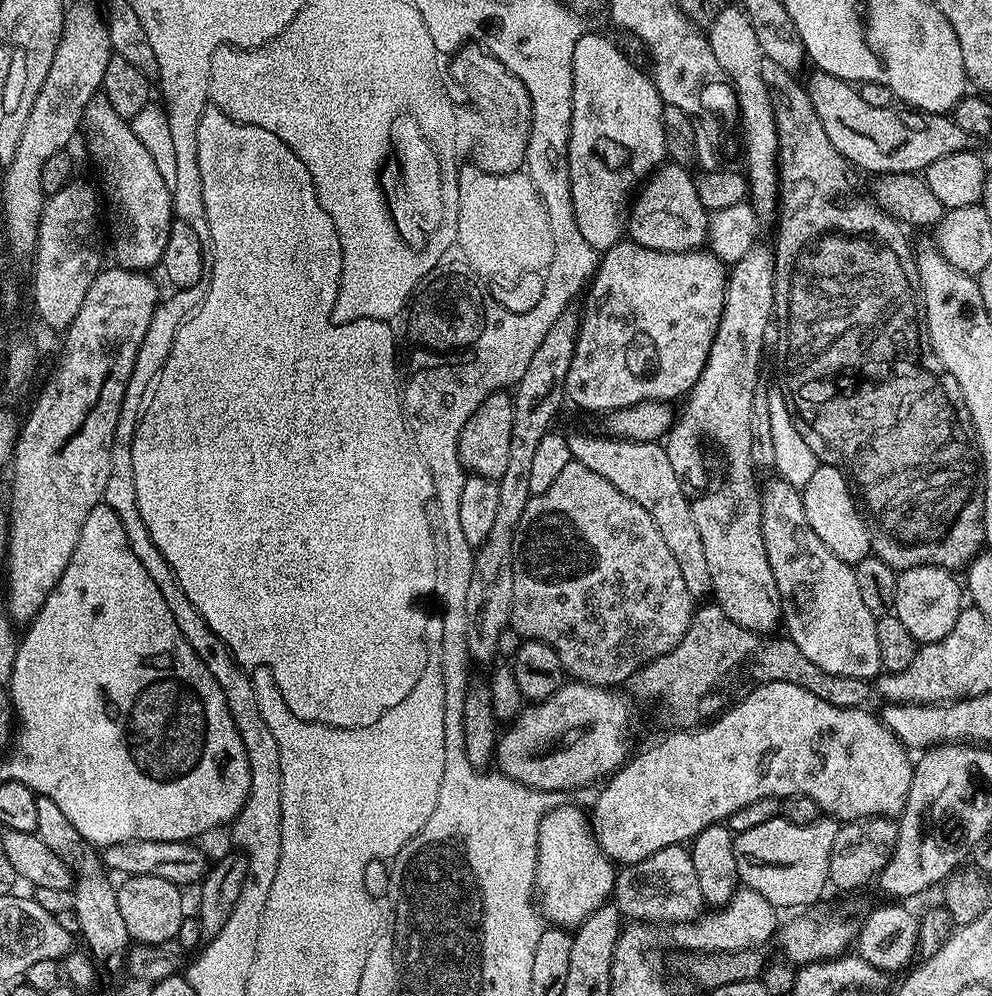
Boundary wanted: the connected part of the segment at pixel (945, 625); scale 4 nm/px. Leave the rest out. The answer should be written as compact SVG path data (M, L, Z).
M914 566L905 568L896 577L898 594L894 598L894 615L910 630L917 645L938 642L954 630L962 607L962 584L955 580L947 568L938 566Z

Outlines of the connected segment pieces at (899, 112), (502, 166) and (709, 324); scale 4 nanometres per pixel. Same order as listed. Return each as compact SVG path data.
M812 70L806 79L808 97L826 130L826 138L857 169L865 168L875 174L889 172L923 173L938 158L965 151L970 138L951 115L939 112L921 112L907 106L870 106L862 102L859 91L849 81L834 74Z
M465 46L456 55L453 55L451 60L450 74L454 79L460 81L464 88L468 88L483 113L484 129L480 132L483 141L478 142L475 146L480 160L486 162L488 167L494 170L519 169L525 163L528 154L528 139L532 133L532 103L526 86L522 86L520 79L510 74L510 70L506 70L506 66L502 66L502 62L498 62L496 57L483 47Z
M621 242L613 248L608 248L599 257L596 265L596 275L590 281L586 297L588 301L584 304L584 312L580 316L580 333L576 339L574 358L570 362L570 370L566 374L564 390L569 401L573 400L580 408L589 408L592 412L607 414L634 406L647 400L663 400L665 402L676 402L676 399L683 397L692 391L698 382L702 370L706 366L706 358L710 354L710 346L714 342L714 334L718 330L718 322L722 318L724 309L724 285L726 283L725 265L718 259L704 250L695 252L659 252L643 248L640 244Z

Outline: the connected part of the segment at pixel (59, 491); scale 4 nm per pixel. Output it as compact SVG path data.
M119 266L105 267L90 282L90 290L86 290L86 298L82 298L82 306L78 314L74 314L74 322L70 322L64 336L64 349L60 352L60 361L56 369L48 376L44 389L36 396L36 405L32 413L21 423L16 438L16 448L12 452L10 469L12 468L12 510L10 509L10 521L8 526L7 559L8 566L8 613L13 621L30 622L43 606L46 598L54 590L54 586L62 578L66 566L70 562L70 554L74 554L74 546L78 546L78 534L82 534L82 526L90 515L90 510L98 506L104 499L106 482L110 478L110 466L112 465L112 447L114 446L114 434L118 426L118 418L124 401L124 391L130 382L130 374L134 370L134 358L138 358L138 346L142 346L142 338L146 338L146 329L152 325L152 319L162 299L162 293L156 289L156 284L151 280L147 271L133 271L130 268Z

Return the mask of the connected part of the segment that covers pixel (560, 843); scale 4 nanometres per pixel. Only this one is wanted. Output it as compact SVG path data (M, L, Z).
M558 806L542 818L536 855L536 885L542 912L556 926L578 926L613 895L617 869L600 849L589 817L580 808Z

